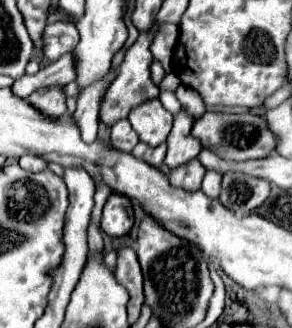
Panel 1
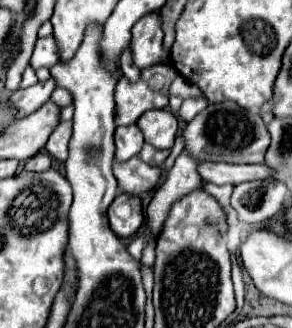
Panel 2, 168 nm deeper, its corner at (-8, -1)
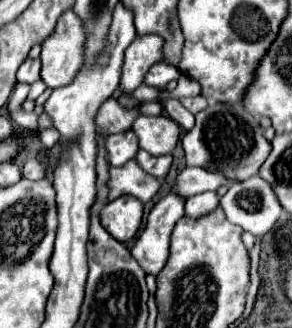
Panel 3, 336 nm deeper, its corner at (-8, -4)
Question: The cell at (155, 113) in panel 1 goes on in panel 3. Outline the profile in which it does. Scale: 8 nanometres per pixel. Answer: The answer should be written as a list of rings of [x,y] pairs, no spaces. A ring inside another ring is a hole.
[[[138,116],[132,124],[134,134],[138,136],[140,148],[146,150],[152,156],[162,156],[162,154],[170,154],[178,142],[178,124],[166,116]]]

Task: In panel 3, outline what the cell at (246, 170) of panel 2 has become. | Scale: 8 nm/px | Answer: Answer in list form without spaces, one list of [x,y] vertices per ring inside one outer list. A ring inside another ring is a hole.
[[[184,168],[176,176],[172,190],[188,200],[190,196],[196,196],[196,194],[202,194],[208,190],[218,190],[218,186],[230,186],[230,184],[232,184],[232,180],[224,178],[218,172],[210,172],[210,170],[202,170],[202,168]]]

